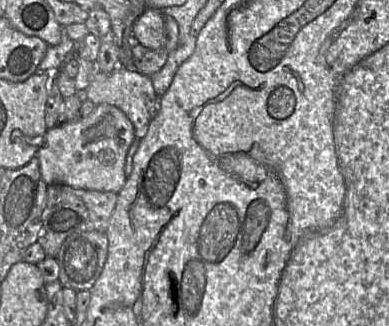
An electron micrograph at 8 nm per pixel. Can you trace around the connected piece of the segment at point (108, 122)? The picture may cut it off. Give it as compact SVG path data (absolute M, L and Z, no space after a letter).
M101 103L87 117L47 129L36 153L44 181L74 188L118 193L125 184L125 163L135 129L119 108Z

